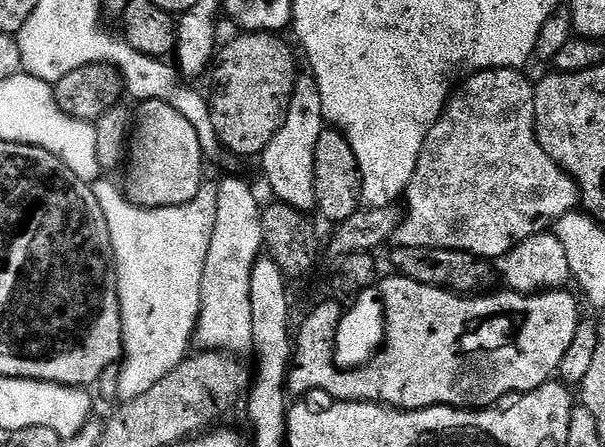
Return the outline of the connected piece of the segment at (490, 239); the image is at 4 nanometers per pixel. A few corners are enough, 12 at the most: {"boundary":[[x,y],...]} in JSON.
{"boundary":[[525,71],[432,126],[393,243],[491,262],[580,204]]}

